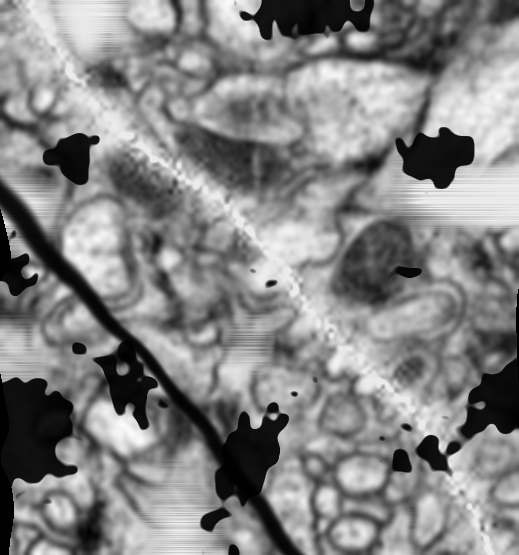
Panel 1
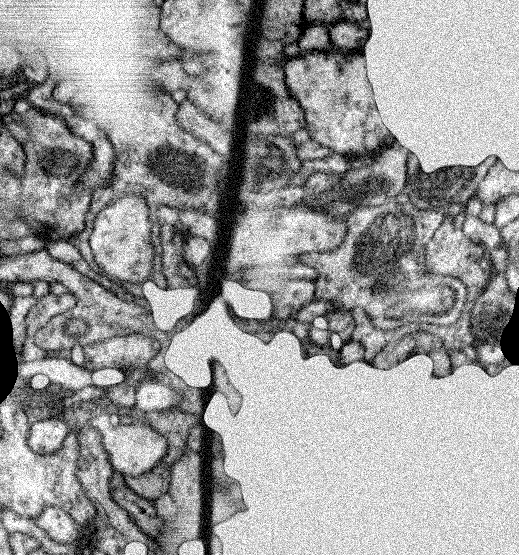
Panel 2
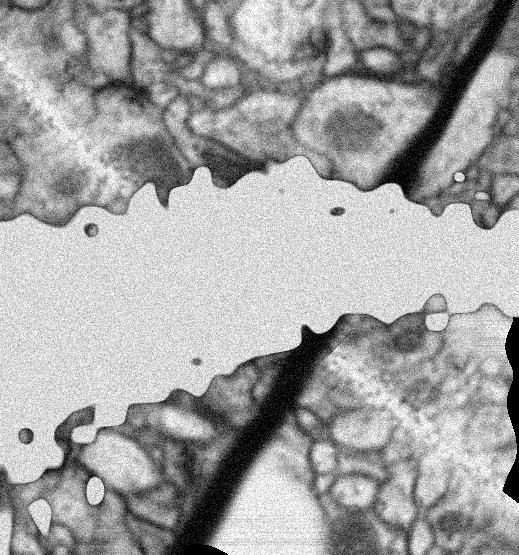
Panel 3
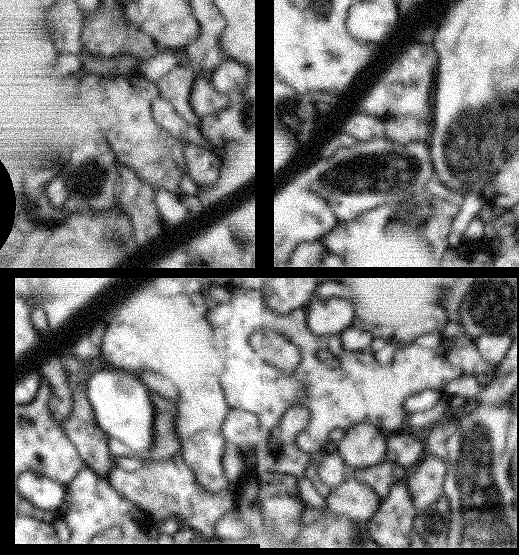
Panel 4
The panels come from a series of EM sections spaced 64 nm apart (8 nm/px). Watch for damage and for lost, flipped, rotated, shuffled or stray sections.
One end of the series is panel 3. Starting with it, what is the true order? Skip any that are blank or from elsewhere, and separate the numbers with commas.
3, 1, 2, 4

